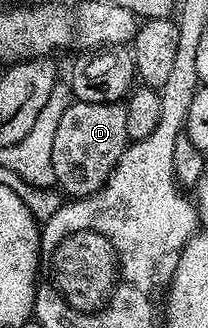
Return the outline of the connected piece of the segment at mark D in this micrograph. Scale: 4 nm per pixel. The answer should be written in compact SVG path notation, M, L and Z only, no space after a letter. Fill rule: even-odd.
M73 100L66 111L62 111L62 119L58 119L58 131L54 131L52 162L56 185L72 199L93 197L107 183L108 176L129 144L126 108L121 102L86 103Z

